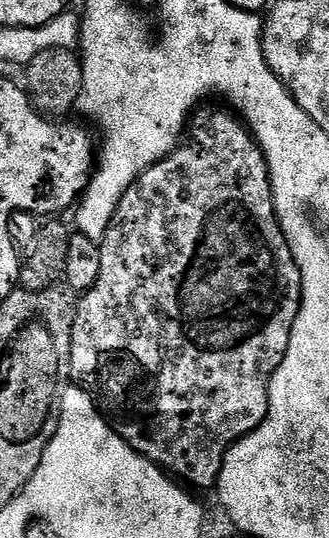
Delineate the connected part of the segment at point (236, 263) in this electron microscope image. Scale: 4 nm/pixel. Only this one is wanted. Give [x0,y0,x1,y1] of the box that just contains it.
[69,112,301,489]

